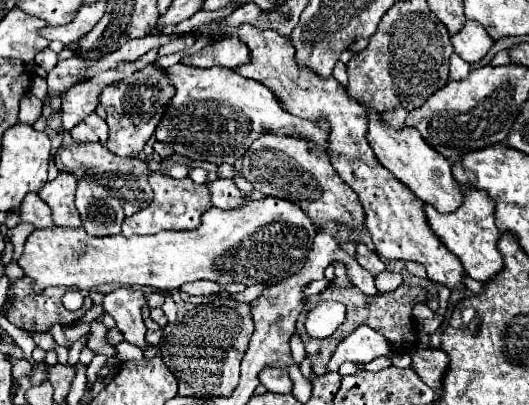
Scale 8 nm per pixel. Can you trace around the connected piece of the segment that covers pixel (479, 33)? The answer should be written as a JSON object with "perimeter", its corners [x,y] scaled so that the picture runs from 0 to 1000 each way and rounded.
{"perimeter":[[[883,52],[879,67],[853,91],[853,106],[860,131],[883,156],[909,151],[932,116],[932,96],[921,86],[921,77],[913,77],[913,62],[898,52]]]}

